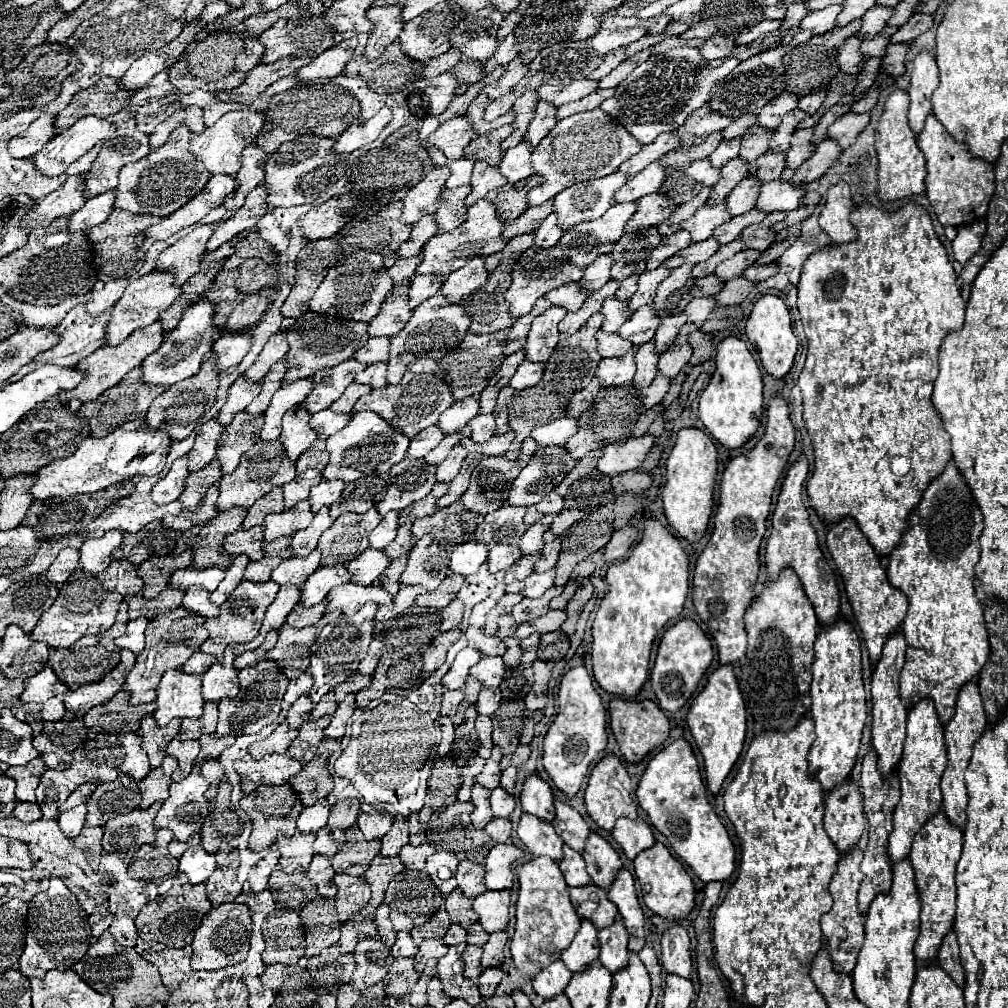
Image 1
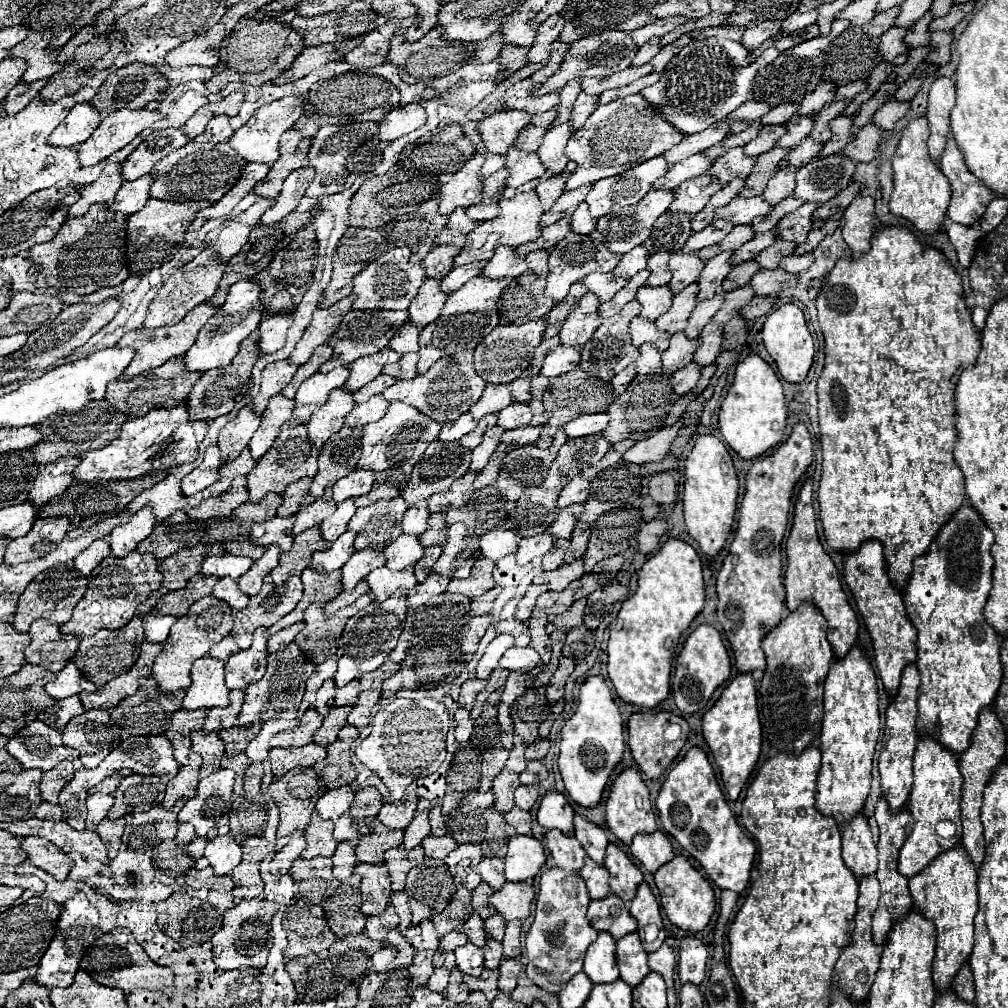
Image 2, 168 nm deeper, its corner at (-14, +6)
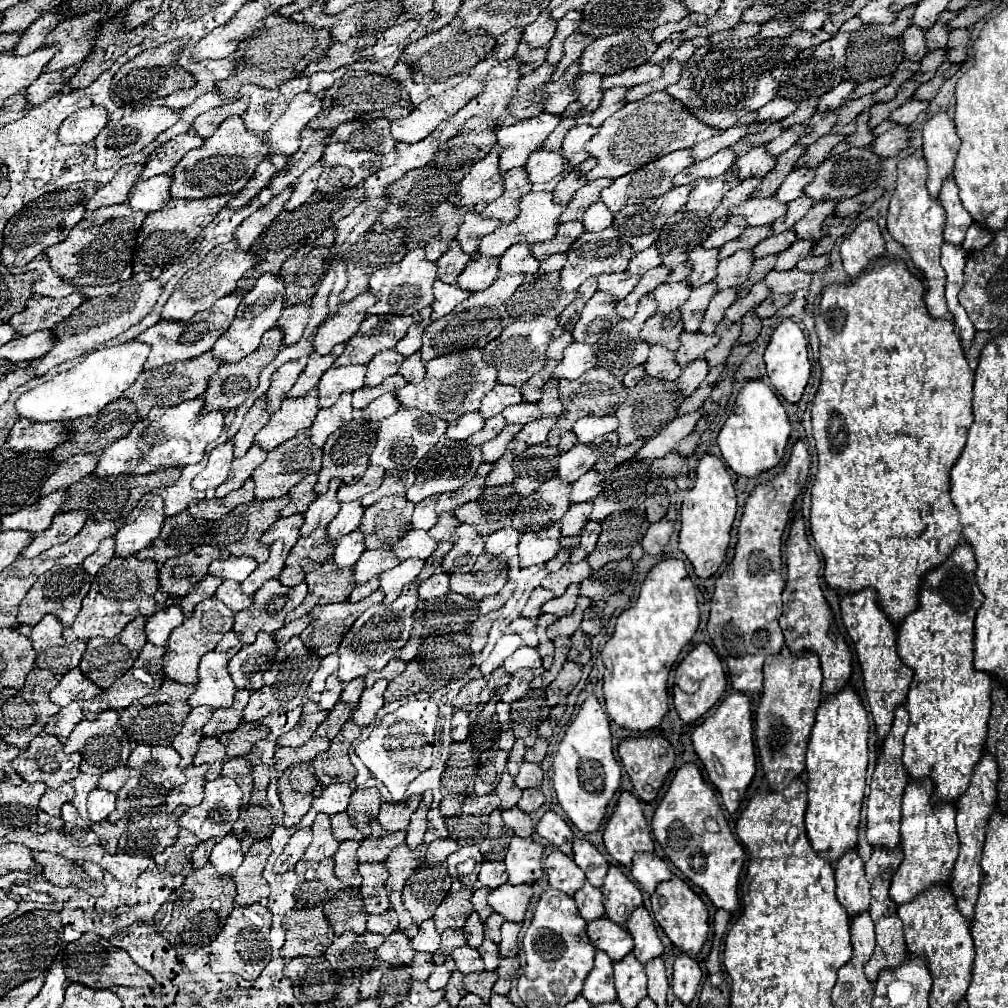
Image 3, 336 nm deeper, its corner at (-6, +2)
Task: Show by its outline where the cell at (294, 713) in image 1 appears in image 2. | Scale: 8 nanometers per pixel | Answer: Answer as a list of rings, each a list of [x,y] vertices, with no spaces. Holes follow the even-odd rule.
[[[328,679],[320,691],[318,691],[318,697],[316,697],[316,711],[320,715],[326,715],[328,709],[334,705],[334,695],[336,695],[336,685],[334,685],[334,679]]]

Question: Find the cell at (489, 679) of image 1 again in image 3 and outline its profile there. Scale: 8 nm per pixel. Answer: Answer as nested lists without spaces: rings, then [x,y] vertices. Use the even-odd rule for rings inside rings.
[[[520,647],[510,657],[506,657],[506,661],[502,663],[502,667],[508,673],[516,673],[522,667],[538,669],[538,667],[542,667],[542,659],[540,659],[540,655],[538,655],[536,649],[532,649],[532,647]]]

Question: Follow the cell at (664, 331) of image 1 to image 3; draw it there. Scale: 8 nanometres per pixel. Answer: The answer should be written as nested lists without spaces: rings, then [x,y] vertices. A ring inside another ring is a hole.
[[[724,289],[720,293],[716,293],[716,297],[712,297],[712,301],[708,303],[708,309],[704,313],[704,321],[700,323],[700,333],[710,335],[714,331],[714,327],[722,321],[724,311],[736,301],[736,289]]]

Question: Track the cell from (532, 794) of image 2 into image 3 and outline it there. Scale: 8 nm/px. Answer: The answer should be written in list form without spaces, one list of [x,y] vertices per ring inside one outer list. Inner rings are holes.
[[[524,789],[522,797],[518,801],[518,809],[522,809],[524,813],[532,813],[536,811],[540,805],[544,803],[544,795],[540,789]]]

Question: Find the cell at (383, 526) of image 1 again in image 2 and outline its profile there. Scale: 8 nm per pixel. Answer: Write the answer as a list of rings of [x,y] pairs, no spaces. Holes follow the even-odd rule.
[[[416,503],[408,509],[408,513],[402,519],[402,531],[412,533],[412,535],[422,535],[428,529],[428,503]]]

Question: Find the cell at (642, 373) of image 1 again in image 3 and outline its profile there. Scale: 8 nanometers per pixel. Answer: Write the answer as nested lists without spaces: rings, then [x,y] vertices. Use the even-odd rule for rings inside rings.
[[[680,333],[680,349],[676,351],[676,363],[680,367],[686,367],[694,359],[704,357],[708,349],[712,349],[718,343],[716,335],[704,335],[704,333]]]

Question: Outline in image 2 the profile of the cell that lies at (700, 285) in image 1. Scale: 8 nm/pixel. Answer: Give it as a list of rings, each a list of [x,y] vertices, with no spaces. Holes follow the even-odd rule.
[[[750,259],[748,263],[740,263],[732,269],[732,273],[726,277],[726,281],[722,283],[724,291],[730,291],[730,289],[738,289],[738,287],[744,287],[750,283],[750,279],[754,277],[754,273],[760,271],[760,265],[754,263],[754,259]]]

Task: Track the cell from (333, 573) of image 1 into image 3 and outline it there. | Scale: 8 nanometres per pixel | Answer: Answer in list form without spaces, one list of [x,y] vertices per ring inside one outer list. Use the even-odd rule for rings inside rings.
[[[390,547],[364,551],[364,553],[360,555],[360,559],[356,561],[356,565],[354,565],[354,581],[356,581],[356,585],[362,585],[362,583],[366,583],[370,577],[380,575],[382,571],[392,569],[396,563],[400,563],[400,561],[392,555]]]

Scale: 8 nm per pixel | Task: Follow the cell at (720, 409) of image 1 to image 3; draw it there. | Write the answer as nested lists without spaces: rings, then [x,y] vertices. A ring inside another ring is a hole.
[[[748,379],[736,395],[734,411],[728,415],[724,427],[718,433],[718,447],[726,465],[744,477],[756,477],[758,473],[780,463],[790,437],[790,421],[774,391],[762,379]]]

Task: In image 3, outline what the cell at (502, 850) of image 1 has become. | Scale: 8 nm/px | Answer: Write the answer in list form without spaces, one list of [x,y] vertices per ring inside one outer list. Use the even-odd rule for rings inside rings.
[[[512,837],[508,853],[506,853],[506,873],[508,883],[534,883],[544,875],[544,869],[540,865],[544,847],[532,839],[520,839]]]

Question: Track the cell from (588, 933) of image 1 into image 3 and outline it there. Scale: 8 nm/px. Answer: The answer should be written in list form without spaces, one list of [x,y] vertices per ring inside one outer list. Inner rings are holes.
[[[596,951],[592,973],[584,979],[584,993],[582,993],[590,1005],[610,1003],[616,1001],[616,989],[614,989],[614,975],[612,975],[612,959],[600,951]]]

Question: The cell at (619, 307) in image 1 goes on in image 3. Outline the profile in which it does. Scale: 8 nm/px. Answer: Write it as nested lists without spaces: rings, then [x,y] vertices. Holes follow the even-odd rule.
[[[684,281],[682,283],[664,283],[664,285],[656,287],[650,293],[650,297],[656,301],[658,313],[670,313],[670,311],[676,311],[686,301],[690,291],[692,289]]]

